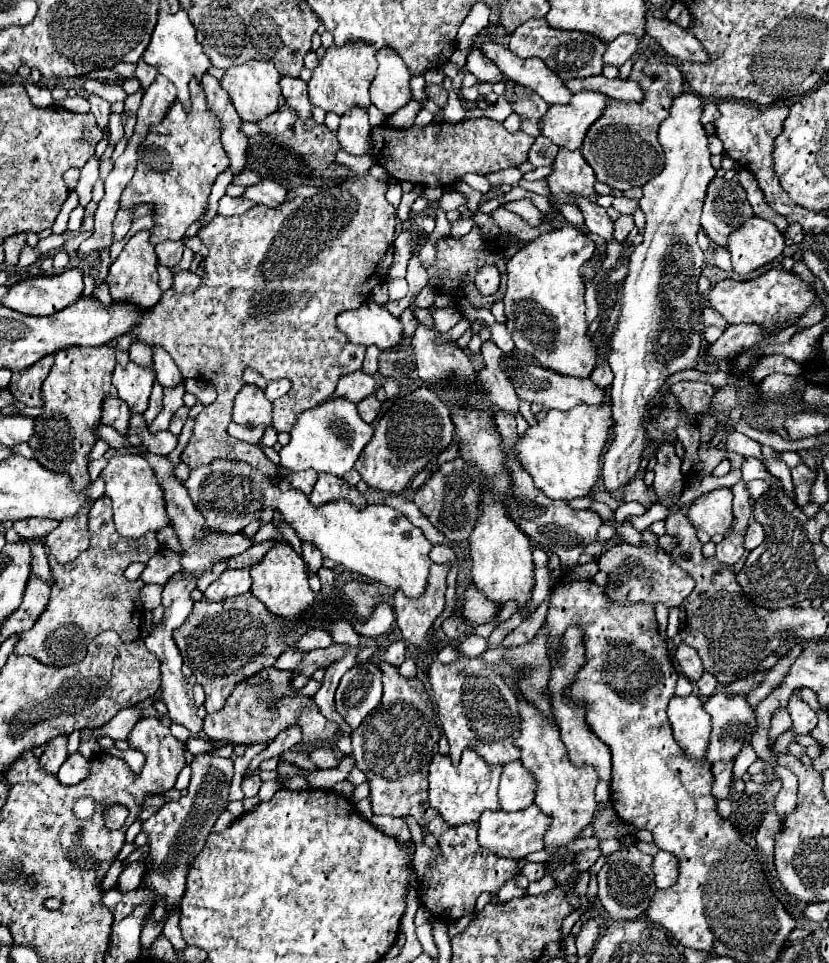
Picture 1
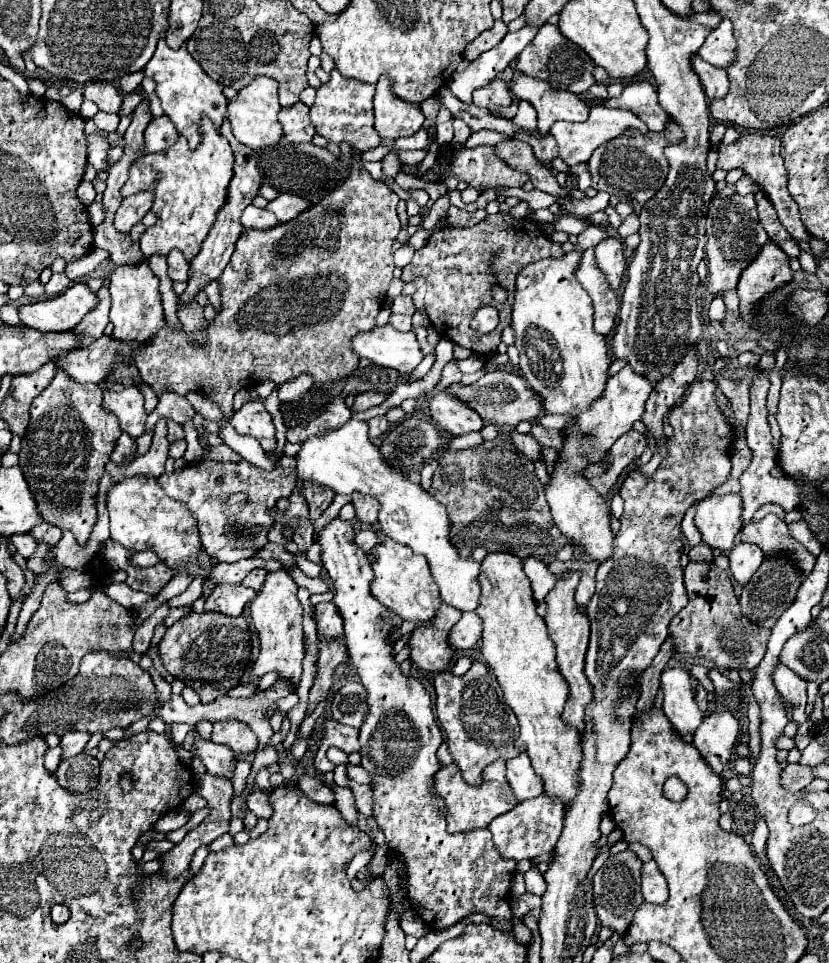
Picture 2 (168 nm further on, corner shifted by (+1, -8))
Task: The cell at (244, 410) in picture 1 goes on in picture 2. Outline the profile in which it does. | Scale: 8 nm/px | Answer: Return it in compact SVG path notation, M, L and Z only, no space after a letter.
M262 401L256 403L244 403L230 419L230 425L240 433L240 435L252 435L258 439L264 451L272 451L276 447L276 437L274 437L274 423L270 413L264 409Z

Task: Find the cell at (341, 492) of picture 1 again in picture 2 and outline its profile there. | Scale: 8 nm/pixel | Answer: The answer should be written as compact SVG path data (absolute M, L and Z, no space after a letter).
M336 515L326 527L322 527L322 531L318 531L314 539L322 547L322 563L334 583L336 597L332 601L340 609L340 615L344 619L350 659L356 665L358 675L368 691L370 709L364 725L360 727L360 765L372 777L376 823L384 831L388 847L396 851L396 855L400 855L400 859L406 863L410 907L430 929L448 929L470 913L484 913L492 917L496 929L508 931L512 919L512 911L508 907L508 891L510 881L516 873L516 861L502 859L498 855L488 829L456 834L446 831L446 821L442 817L444 805L432 793L432 775L440 769L436 749L442 743L442 731L432 715L432 701L424 685L414 677L404 677L400 673L400 667L394 663L392 645L386 639L388 633L402 621L370 595L370 581L374 579L374 571L368 563L368 553L364 553L364 549L354 543L354 535L356 529L352 527L352 523Z

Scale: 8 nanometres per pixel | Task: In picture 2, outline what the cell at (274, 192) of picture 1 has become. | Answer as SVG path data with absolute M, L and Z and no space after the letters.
M280 193L274 201L270 201L266 205L266 211L272 211L276 215L276 219L280 223L286 223L290 219L294 219L300 211L308 209L308 201L298 197L298 195L292 195L292 193Z

